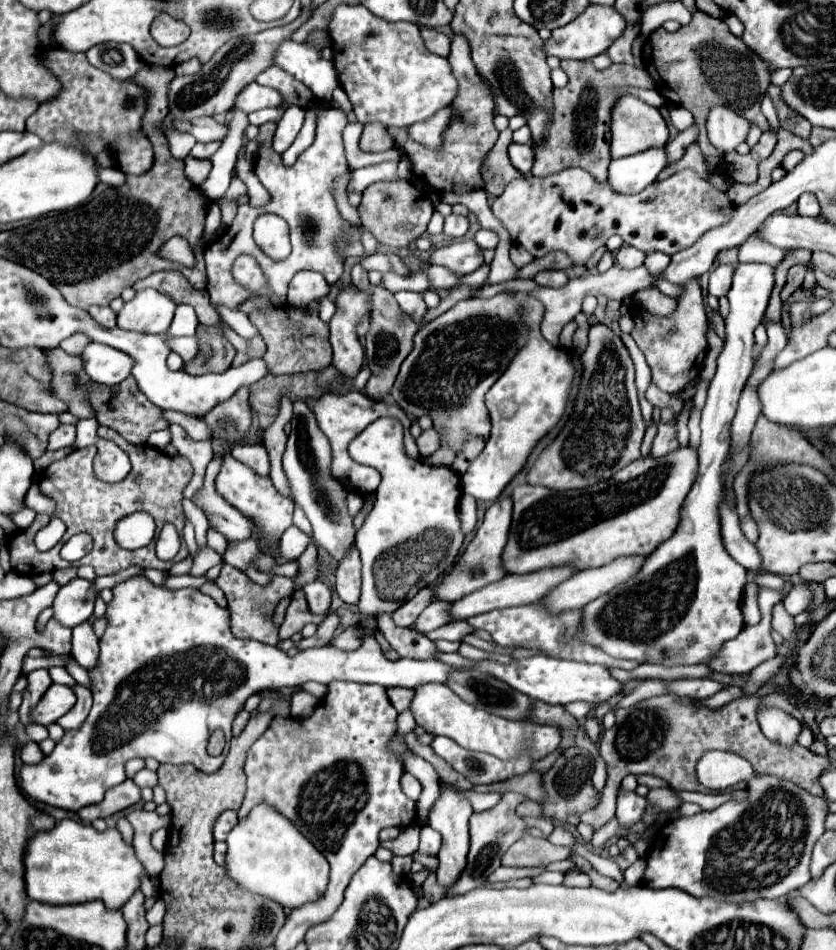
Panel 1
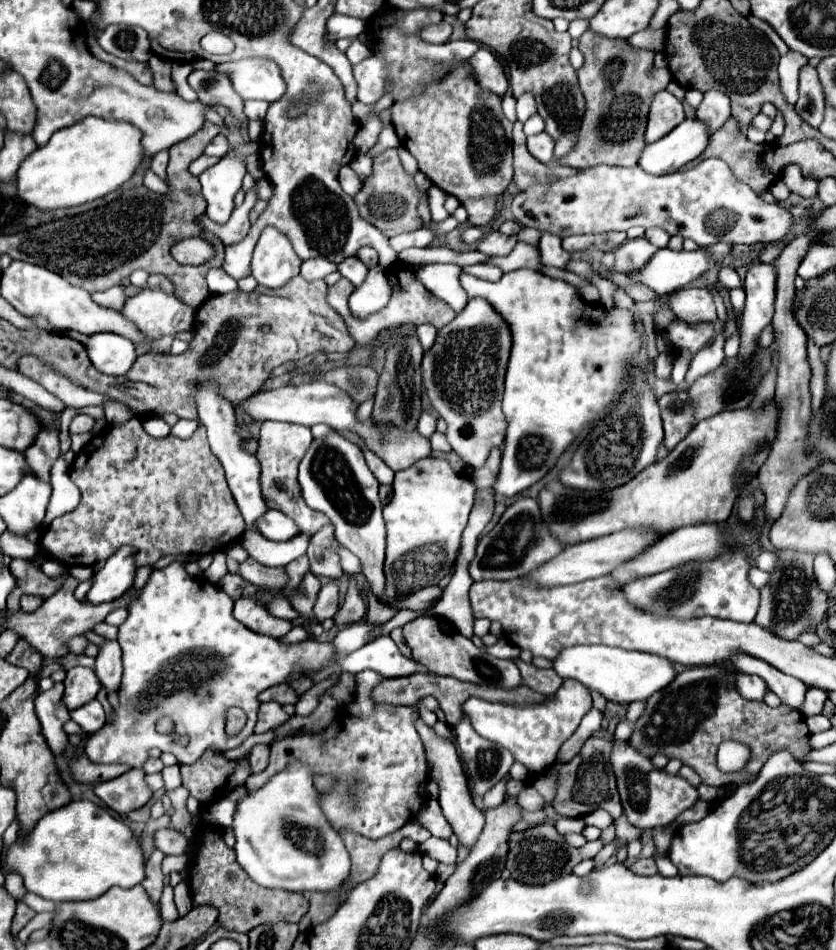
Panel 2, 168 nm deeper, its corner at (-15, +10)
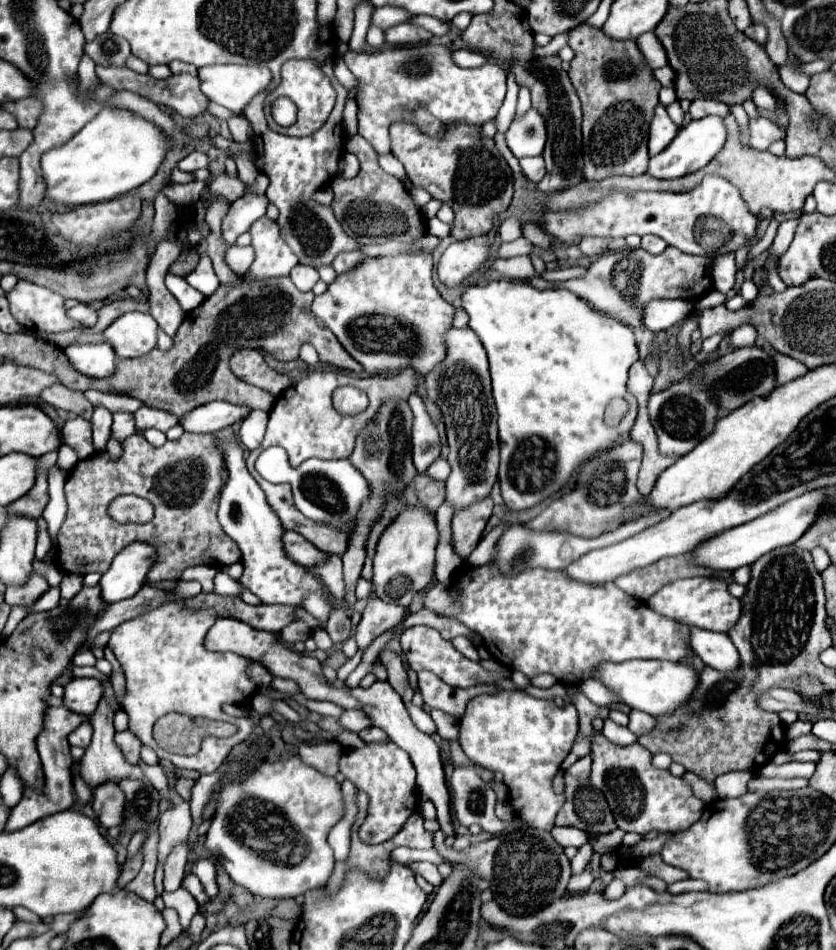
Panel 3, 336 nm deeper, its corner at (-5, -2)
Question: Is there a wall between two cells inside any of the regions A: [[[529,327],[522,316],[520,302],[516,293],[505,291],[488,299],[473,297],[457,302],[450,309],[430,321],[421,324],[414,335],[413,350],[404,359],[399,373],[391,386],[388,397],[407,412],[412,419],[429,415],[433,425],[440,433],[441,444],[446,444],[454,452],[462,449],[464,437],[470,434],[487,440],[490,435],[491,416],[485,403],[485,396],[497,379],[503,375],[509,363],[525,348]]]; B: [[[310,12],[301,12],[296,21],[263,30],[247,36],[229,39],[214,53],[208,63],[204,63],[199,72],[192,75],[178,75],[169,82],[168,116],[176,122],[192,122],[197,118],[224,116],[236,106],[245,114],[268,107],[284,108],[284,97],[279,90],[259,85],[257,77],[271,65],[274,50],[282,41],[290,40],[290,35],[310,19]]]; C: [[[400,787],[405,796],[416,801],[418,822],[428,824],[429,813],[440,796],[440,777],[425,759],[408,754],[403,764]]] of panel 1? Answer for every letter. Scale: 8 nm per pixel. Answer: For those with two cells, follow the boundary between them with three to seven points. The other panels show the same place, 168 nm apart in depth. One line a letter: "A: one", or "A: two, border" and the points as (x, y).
A: one
B: two, border (255, 82), (251, 82), (236, 97), (235, 105)
C: two, border (404, 770), (406, 769), (410, 772), (420, 784), (421, 789), (416, 802)

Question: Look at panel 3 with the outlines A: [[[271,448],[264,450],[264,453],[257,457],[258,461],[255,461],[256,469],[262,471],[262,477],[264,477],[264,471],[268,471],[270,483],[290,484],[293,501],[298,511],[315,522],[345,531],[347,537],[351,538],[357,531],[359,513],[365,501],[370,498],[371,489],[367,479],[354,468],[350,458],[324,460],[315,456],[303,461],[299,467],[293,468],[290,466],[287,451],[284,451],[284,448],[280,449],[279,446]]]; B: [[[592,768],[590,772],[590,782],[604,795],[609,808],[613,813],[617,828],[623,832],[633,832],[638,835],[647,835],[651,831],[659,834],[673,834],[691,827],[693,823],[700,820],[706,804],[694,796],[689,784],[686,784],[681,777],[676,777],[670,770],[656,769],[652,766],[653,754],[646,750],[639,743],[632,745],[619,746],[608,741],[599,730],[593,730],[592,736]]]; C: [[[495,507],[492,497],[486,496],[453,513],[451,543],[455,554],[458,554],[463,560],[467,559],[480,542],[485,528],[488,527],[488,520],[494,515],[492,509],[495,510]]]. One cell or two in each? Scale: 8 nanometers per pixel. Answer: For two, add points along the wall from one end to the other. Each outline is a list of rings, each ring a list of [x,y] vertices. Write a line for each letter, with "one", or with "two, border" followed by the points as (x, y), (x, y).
A: one
B: one
C: one

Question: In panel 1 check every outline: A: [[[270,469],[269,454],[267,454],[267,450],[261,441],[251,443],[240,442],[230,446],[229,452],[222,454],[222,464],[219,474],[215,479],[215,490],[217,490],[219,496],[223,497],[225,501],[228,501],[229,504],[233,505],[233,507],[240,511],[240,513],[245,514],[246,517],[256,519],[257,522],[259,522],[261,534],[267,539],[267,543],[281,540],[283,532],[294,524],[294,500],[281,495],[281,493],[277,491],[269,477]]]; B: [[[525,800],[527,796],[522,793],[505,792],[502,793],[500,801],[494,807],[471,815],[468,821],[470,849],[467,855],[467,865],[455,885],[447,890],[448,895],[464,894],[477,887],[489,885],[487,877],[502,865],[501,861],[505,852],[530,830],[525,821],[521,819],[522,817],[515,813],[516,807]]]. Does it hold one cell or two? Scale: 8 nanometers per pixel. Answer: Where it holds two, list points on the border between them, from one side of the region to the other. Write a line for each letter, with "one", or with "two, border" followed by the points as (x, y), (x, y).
A: two, border (229, 450), (238, 460), (246, 464), (257, 474), (268, 476)
B: one

